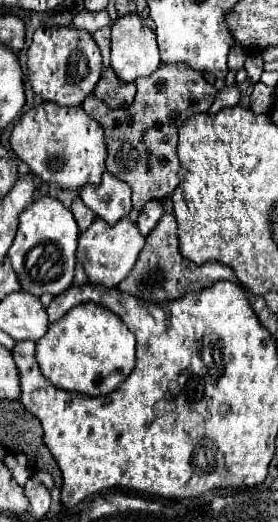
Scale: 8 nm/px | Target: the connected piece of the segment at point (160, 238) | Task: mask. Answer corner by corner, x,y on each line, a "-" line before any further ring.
162,215
158,225
152,229
152,233
146,237
146,245
140,251
140,257
134,265
134,269
128,273
128,277
118,285
120,293
134,295
142,301
150,303
166,303
184,297
186,293
198,293
210,287
216,281
236,281
236,275
230,267
220,265
216,261
206,265
196,265
188,259
184,259
178,251
178,233
176,233
176,219
174,215

